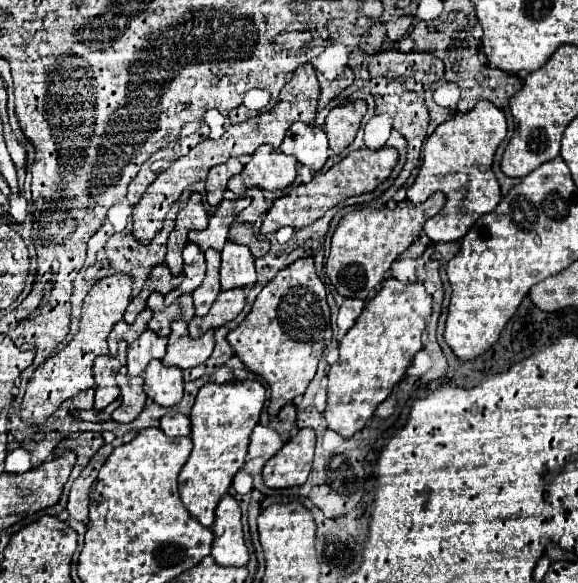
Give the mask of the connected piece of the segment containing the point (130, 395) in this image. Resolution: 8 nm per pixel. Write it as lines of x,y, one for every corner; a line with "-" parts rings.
121,368
119,374
117,374
117,382
119,382
119,388
121,388
121,404
115,412
113,412
113,420
115,422
133,422
143,406
145,406
145,392
143,392
143,378
137,376
137,378
131,378
127,376
127,370

